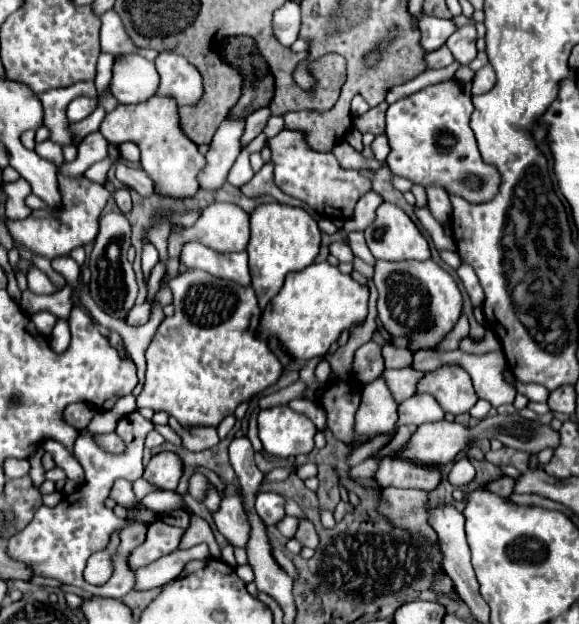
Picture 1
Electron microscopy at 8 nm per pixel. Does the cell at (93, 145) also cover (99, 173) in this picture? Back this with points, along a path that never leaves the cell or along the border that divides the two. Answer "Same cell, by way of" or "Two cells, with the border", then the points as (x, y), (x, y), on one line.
Two cells, with the border (84, 175), (88, 168), (94, 166), (95, 163), (101, 162), (107, 158), (110, 145)

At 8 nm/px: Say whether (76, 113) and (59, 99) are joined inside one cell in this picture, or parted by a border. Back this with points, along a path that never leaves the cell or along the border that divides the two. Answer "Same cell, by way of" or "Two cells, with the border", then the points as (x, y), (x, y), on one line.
Two cells, with the border (71, 123), (67, 117), (67, 109), (72, 100), (75, 100), (80, 96), (85, 96), (86, 98), (99, 99)

